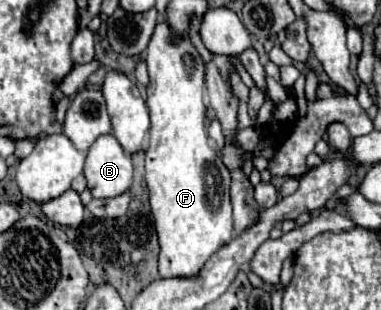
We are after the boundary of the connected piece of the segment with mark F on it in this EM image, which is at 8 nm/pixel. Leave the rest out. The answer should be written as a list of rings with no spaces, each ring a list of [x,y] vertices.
[[[165,21],[155,25],[147,47],[147,105],[151,113],[149,147],[145,151],[145,181],[151,193],[151,211],[159,235],[159,275],[161,277],[193,277],[203,263],[225,243],[233,239],[233,217],[229,201],[229,169],[217,157],[207,137],[205,123],[205,65],[189,37],[175,35]]]

